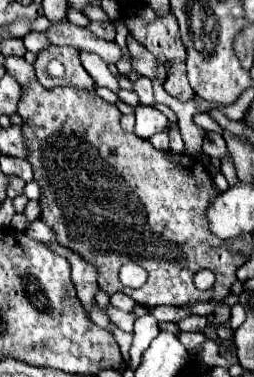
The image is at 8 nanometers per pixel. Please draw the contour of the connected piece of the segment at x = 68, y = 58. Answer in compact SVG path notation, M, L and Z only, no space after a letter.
M50 47L38 55L36 79L42 87L76 87L82 91L94 91L94 81L88 77L86 69L80 63L80 51L74 47Z

